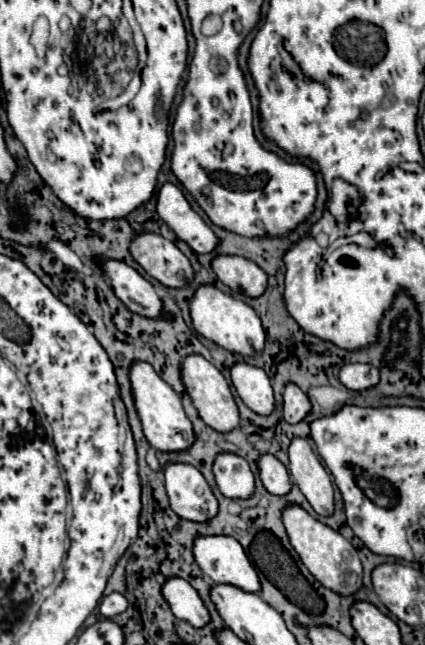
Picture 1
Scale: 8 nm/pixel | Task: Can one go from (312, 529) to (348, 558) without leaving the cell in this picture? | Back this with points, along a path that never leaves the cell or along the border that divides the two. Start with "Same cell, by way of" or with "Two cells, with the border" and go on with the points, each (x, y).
Same cell, by way of (334, 538)

